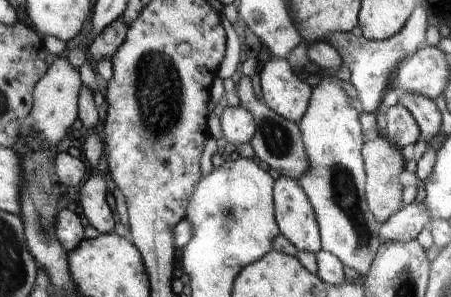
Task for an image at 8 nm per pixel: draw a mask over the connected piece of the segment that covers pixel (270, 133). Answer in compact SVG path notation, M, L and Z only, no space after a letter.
M242 76L237 87L237 95L240 99L240 106L252 112L257 124L257 134L254 134L250 143L254 150L255 157L259 159L267 168L274 168L281 176L286 176L298 181L300 176L304 176L310 170L310 160L306 158L306 150L302 142L302 134L297 124L288 121L271 110L263 101L258 100L251 84L251 78Z

